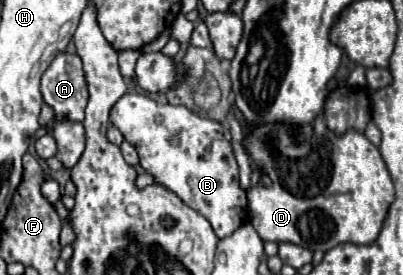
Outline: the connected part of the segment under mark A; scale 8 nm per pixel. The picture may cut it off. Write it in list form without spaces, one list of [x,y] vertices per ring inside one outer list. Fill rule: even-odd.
[[[60,53],[42,75],[40,91],[54,109],[54,121],[84,121],[88,89],[78,55]]]

